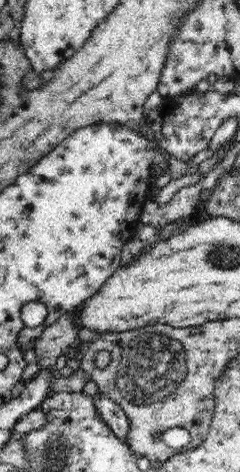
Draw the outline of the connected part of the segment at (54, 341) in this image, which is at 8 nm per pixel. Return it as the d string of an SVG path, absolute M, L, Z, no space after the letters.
M70 312L42 330L40 338L34 344L38 370L54 366L58 357L72 346L80 329L76 322L77 314Z

